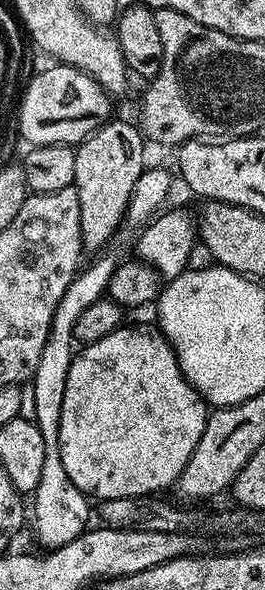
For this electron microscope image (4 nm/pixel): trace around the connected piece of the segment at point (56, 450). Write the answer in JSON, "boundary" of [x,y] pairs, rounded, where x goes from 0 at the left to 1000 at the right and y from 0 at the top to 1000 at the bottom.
{"boundary":[[[366,432],[347,447],[332,446],[291,463],[234,507],[219,512],[192,542],[189,569],[177,571],[174,586],[158,593],[143,624],[113,649],[128,658],[136,705],[125,715],[158,736],[170,747],[170,785],[158,786],[158,805],[143,817],[143,827],[125,832],[128,847],[128,888],[143,905],[147,919],[162,931],[211,931],[234,922],[257,922],[264,915],[287,914],[328,898],[340,875],[336,842],[279,820],[238,792],[226,763],[226,732],[234,705],[234,676],[249,664],[249,637],[260,636],[264,617],[279,605],[287,578],[275,569],[279,551],[294,537],[325,522],[400,497],[426,463],[438,458],[442,439],[415,434]]]}

